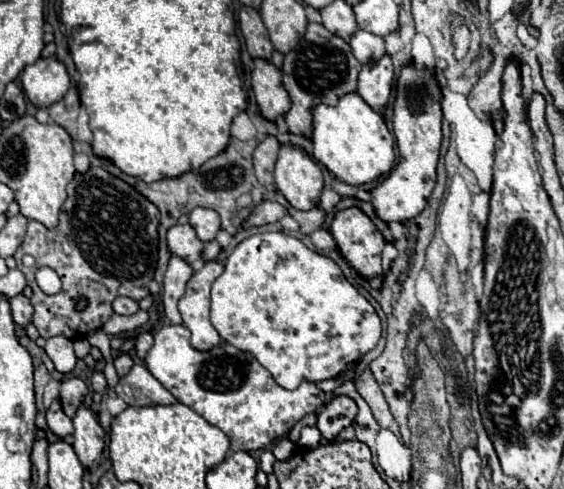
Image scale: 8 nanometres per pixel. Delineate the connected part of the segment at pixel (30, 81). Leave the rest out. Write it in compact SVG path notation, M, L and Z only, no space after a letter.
M54 57L48 59L38 59L36 63L28 65L22 73L22 87L28 97L28 101L34 107L50 107L58 103L68 87L70 87L70 77L64 67Z

